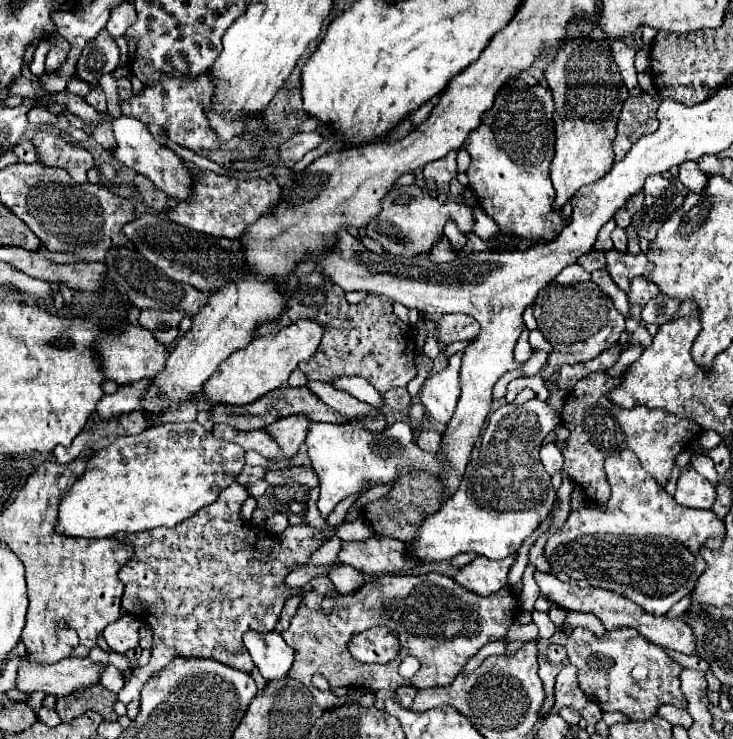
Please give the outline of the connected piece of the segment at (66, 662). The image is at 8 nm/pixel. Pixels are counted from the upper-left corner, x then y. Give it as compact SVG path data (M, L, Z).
M28 655L20 657L16 689L22 693L44 691L56 697L66 697L76 689L90 687L98 683L102 663L92 663L90 659L68 657L52 665L32 661Z

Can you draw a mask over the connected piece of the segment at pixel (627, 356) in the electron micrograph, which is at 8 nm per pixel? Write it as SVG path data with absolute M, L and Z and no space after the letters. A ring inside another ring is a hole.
M628 345L628 347L622 351L620 359L614 363L614 367L608 369L608 373L610 373L610 375L618 375L620 371L624 371L624 367L630 367L630 365L634 363L634 359L638 359L638 355L640 355L642 351L644 351L644 347L640 347L640 345Z

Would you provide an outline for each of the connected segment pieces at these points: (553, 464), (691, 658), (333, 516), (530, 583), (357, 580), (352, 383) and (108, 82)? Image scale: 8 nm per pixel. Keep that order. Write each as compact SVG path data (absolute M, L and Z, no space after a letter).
M544 443L540 447L540 463L548 471L548 475L554 475L554 473L562 471L562 461L564 461L564 457L554 443Z
M664 647L664 651L674 659L674 661L678 661L682 667L690 667L690 669L698 669L698 671L706 671L710 665L706 663L706 661L702 661L698 655L684 655L684 653L674 653L674 649L666 649Z
M350 495L340 501L338 505L334 508L334 510L328 515L326 518L326 522L331 526L337 526L344 521L344 517L348 512L348 509L356 502L360 495Z
M528 565L526 573L524 573L524 580L522 580L523 589L520 596L521 608L525 611L532 611L537 598L540 596L540 589L534 580L534 567Z
M332 565L328 571L328 577L332 579L334 587L340 593L352 593L354 589L358 589L358 585L364 583L362 573L350 565Z
M338 377L332 381L334 387L338 387L340 391L346 391L350 393L352 397L368 403L368 405L374 405L374 407L382 407L384 401L382 401L382 395L364 379L360 377Z
M102 77L100 85L102 85L104 93L106 93L108 113L110 113L112 117L120 115L120 113L118 113L118 101L120 101L120 97L118 97L118 83L116 83L116 77Z

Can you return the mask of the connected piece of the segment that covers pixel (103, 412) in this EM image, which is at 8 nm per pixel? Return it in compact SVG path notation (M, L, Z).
M142 379L132 385L122 385L114 395L104 395L102 401L96 407L98 417L114 417L120 413L132 413L132 411L142 411L142 401L144 395L150 389L150 381Z

